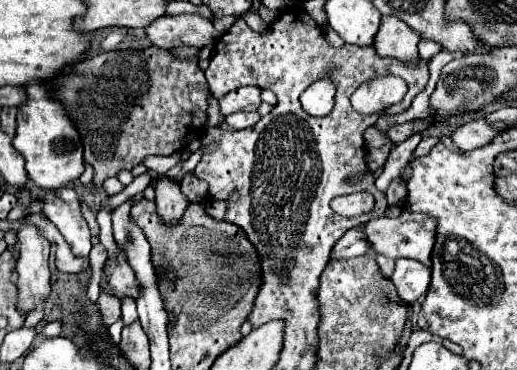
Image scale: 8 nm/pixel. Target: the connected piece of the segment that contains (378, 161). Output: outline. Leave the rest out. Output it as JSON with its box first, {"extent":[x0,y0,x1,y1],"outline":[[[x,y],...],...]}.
{"extent":[366,141,394,173],"outline":[[[390,141],[390,143],[386,143],[386,145],[380,147],[380,149],[370,149],[370,151],[368,151],[366,163],[368,163],[370,173],[376,173],[378,169],[384,167],[384,163],[386,163],[386,159],[388,159],[388,153],[392,151],[392,145],[394,145],[394,143]]]}

